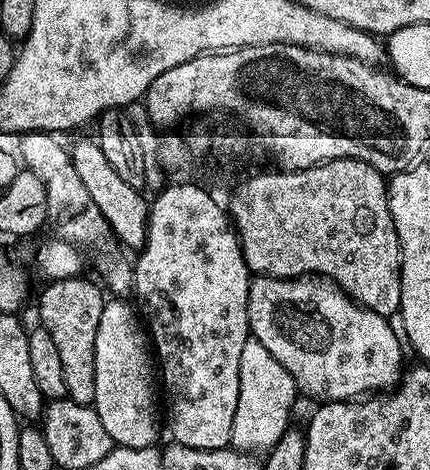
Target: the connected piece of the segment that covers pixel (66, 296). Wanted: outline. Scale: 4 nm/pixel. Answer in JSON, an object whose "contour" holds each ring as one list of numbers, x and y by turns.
{"contour":[[83,275,66,277,64,281,44,284,43,294,39,297,38,324,45,331,49,331,57,352,61,354,61,367,67,388,66,400,94,406,97,395,97,326,101,323,105,293,94,280,86,281,85,278]]}

